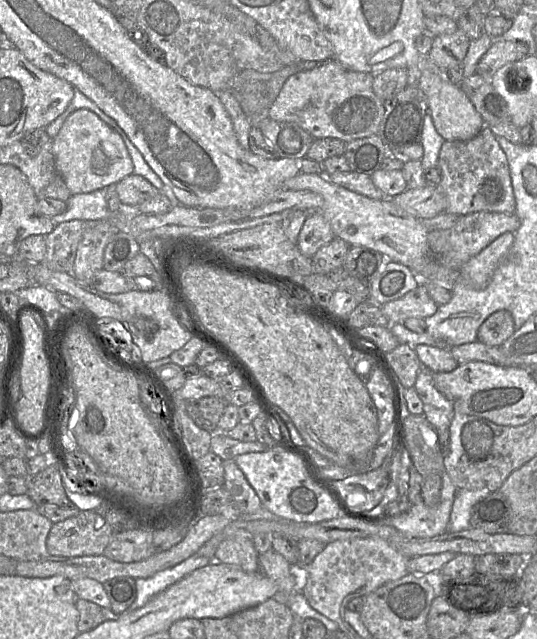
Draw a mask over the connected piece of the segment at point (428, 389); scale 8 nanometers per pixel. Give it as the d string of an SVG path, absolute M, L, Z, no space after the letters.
M421 366L414 385L423 402L423 415L436 430L448 430L455 414L455 403L434 385L433 372Z

